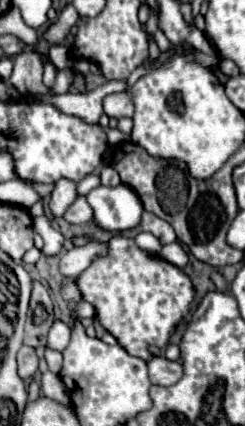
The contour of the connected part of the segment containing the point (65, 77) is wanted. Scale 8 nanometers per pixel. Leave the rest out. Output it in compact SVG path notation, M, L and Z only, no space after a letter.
M64 68L64 70L60 70L58 72L58 76L56 76L56 84L54 84L54 94L64 94L64 92L68 92L68 88L72 86L72 80L74 80L74 72L72 72L72 68Z

